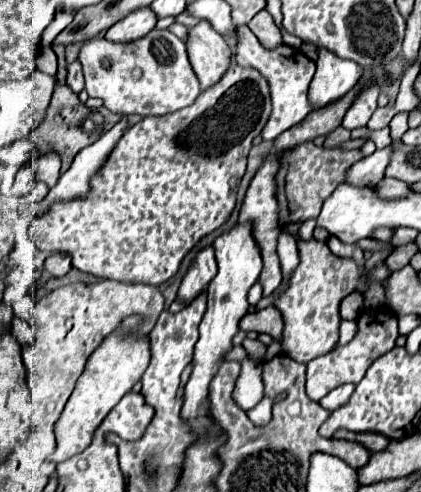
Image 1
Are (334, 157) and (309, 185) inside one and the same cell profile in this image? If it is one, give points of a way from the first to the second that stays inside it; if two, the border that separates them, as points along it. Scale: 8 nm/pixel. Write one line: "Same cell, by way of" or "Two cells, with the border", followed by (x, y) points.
Same cell, by way of (324, 166), (312, 185)

